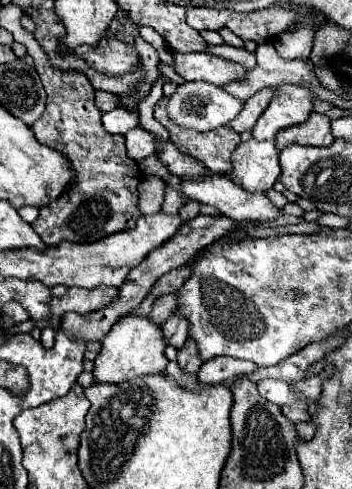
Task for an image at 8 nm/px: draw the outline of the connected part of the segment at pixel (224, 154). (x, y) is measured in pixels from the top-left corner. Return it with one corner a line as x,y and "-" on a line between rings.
164,96
154,107
155,119
170,132
170,140
184,152
204,162
214,172
230,172
230,154
240,144
240,134
228,126
210,132
194,132
174,124
166,112
170,98

